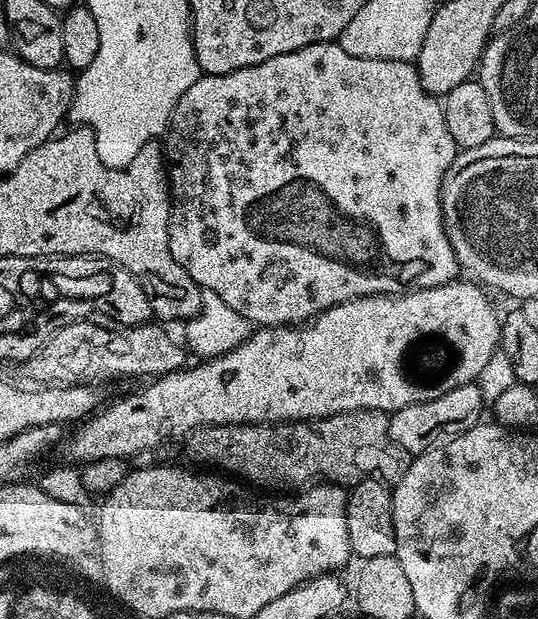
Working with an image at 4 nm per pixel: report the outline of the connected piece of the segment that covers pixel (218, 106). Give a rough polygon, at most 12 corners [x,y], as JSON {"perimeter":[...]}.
{"perimeter":[[409,61],[199,75],[168,243],[254,327],[440,287]]}

